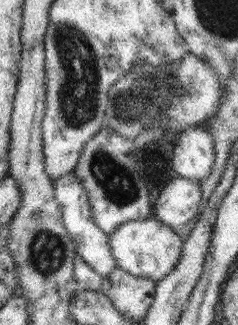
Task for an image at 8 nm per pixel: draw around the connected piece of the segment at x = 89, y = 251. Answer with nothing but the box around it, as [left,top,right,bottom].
[54,171,117,277]

